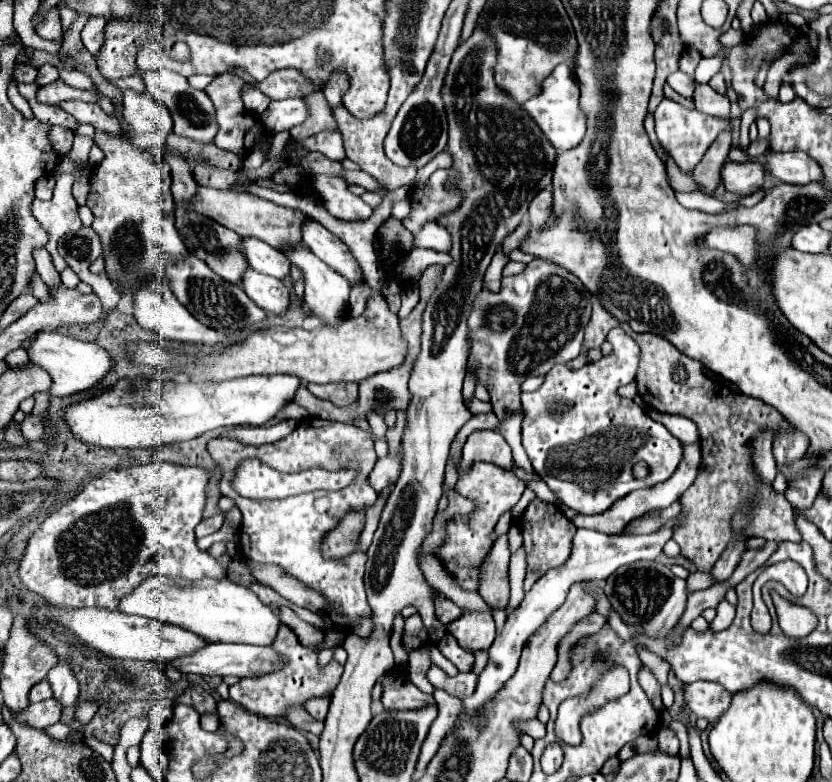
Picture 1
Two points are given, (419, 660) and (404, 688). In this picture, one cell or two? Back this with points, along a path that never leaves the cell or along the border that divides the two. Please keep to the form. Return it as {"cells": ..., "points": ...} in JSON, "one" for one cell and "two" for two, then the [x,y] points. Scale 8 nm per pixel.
{"cells":"two","points":[[406,668],[408,671],[408,678],[410,678],[410,680],[422,692],[433,694]]}

